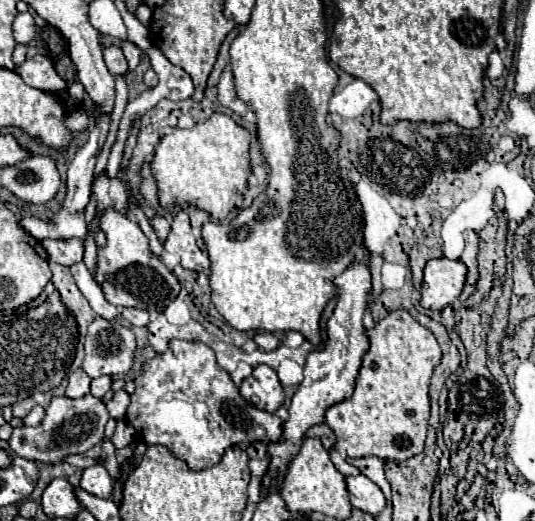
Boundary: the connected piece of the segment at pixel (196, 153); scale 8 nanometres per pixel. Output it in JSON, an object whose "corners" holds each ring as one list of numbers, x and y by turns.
{"corners":[[214,112,206,122,196,124,192,130,174,128,162,136,152,172,158,182,160,206,172,210,174,204,186,202,206,210,216,220,224,220,236,208,236,198,248,186,250,176,250,132,236,124,228,114]]}

